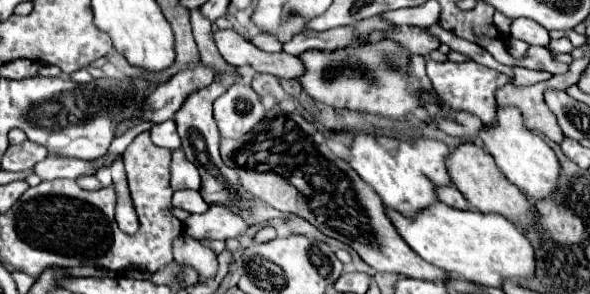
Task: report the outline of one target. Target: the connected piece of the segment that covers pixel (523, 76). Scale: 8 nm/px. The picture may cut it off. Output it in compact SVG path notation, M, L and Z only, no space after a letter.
M513 67L515 77L513 83L519 87L527 87L527 85L535 85L539 81L547 81L551 79L552 74L545 71L529 71L529 69L521 69L521 67Z

